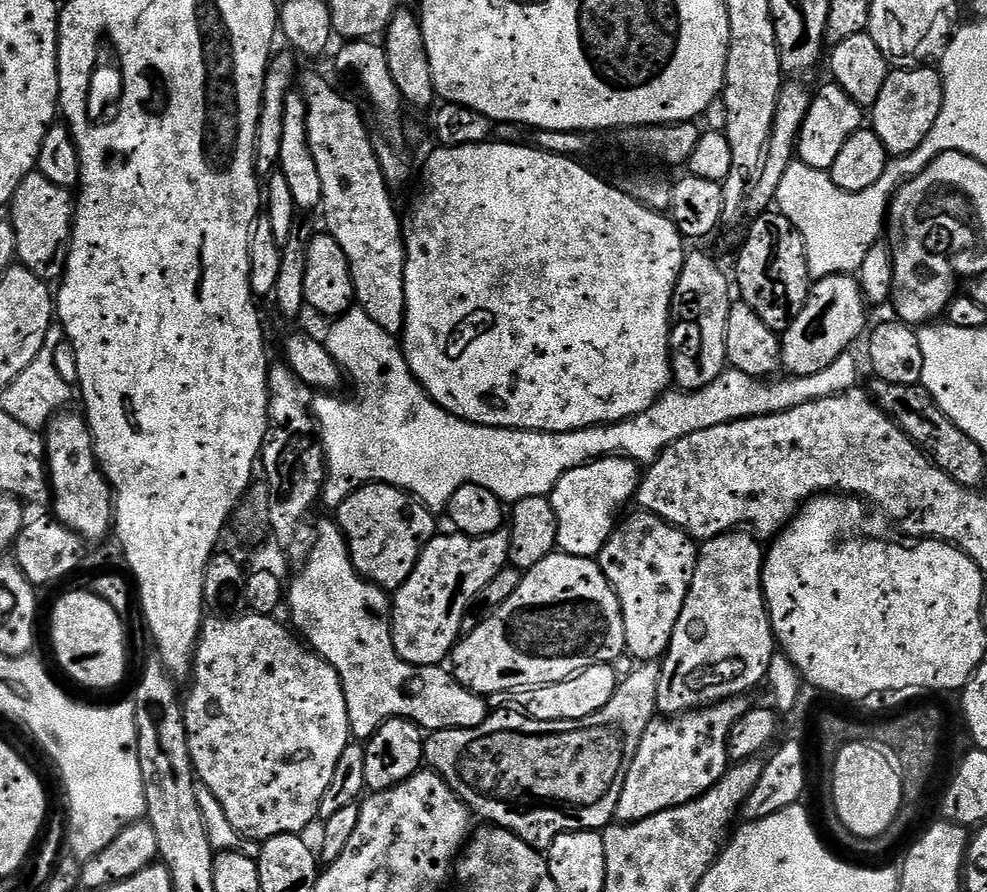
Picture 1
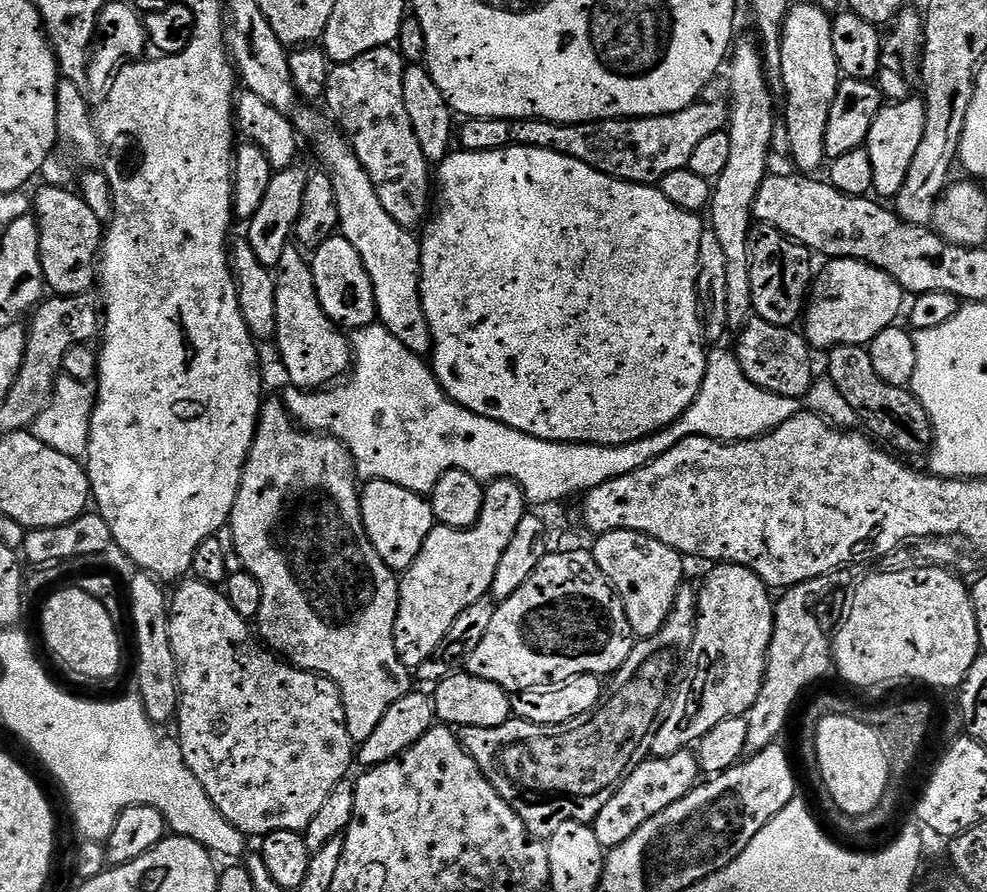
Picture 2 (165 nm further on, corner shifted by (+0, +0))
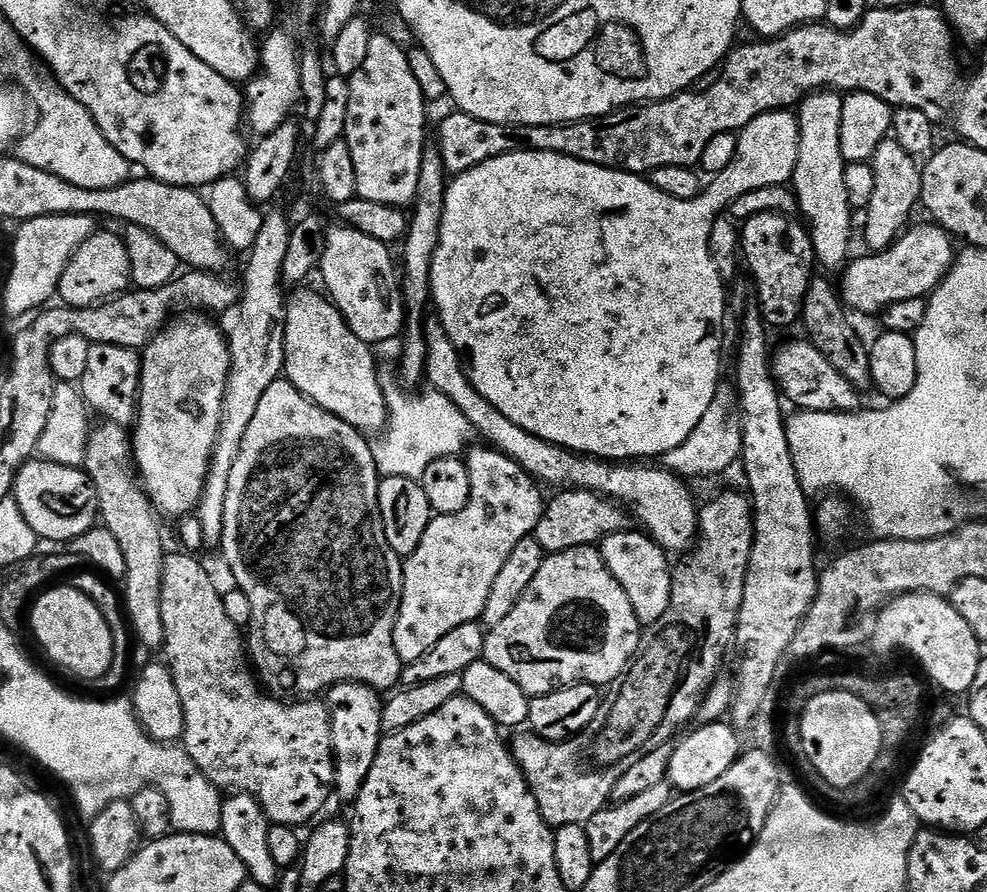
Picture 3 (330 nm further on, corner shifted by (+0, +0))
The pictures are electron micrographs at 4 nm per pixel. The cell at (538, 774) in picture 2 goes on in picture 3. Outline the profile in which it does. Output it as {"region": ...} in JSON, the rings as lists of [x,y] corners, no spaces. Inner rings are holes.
{"region":[[[743,491],[741,492],[724,492],[721,496],[714,497],[705,508],[703,505],[699,509],[700,526],[698,529],[698,539],[691,551],[681,559],[685,560],[680,565],[678,563],[675,565],[672,574],[670,606],[666,609],[666,614],[662,614],[662,618],[658,618],[658,622],[647,625],[643,629],[636,657],[632,659],[632,663],[629,664],[619,678],[607,685],[594,722],[590,722],[583,732],[577,732],[576,735],[568,737],[567,740],[543,740],[538,735],[527,734],[528,736],[520,736],[516,741],[511,741],[510,751],[512,757],[516,759],[516,765],[524,771],[526,782],[542,810],[542,818],[553,829],[561,828],[567,824],[587,824],[590,818],[594,818],[594,814],[598,814],[598,810],[605,808],[609,801],[612,800],[614,785],[618,783],[618,778],[622,778],[622,774],[626,774],[626,770],[630,770],[630,766],[636,765],[641,758],[646,758],[646,754],[650,754],[650,750],[658,750],[658,746],[669,743],[673,739],[671,736],[679,728],[685,727],[684,729],[687,729],[697,719],[700,706],[704,703],[708,689],[711,688],[713,682],[718,678],[719,672],[716,671],[719,670],[720,663],[724,660],[724,655],[730,652],[730,649],[733,647],[736,635],[736,619],[738,618],[738,610],[742,606],[742,590],[746,586],[746,570],[748,569],[750,550],[752,549],[752,502]]]}

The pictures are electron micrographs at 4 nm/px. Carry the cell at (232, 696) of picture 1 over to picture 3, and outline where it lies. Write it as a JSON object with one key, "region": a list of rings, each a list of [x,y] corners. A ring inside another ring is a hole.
{"region":[[[183,550],[177,551],[177,553],[177,556],[165,555],[160,597],[162,598],[162,626],[164,627],[162,652],[163,655],[168,655],[166,663],[172,672],[174,686],[178,686],[178,698],[182,698],[182,714],[184,715],[182,747],[184,751],[190,754],[194,766],[198,766],[198,770],[202,770],[202,774],[206,774],[206,778],[215,788],[221,790],[232,788],[228,790],[245,792],[254,797],[272,824],[284,824],[288,828],[296,828],[301,826],[300,824],[306,823],[307,820],[313,819],[312,821],[315,821],[321,815],[319,812],[327,806],[328,799],[333,799],[336,782],[336,758],[332,755],[332,713],[329,712],[327,703],[320,701],[319,704],[319,699],[316,698],[304,698],[299,702],[285,702],[271,694],[265,694],[252,667],[250,652],[246,647],[245,633],[238,626],[234,626],[234,622],[230,622],[230,617],[226,615],[226,606],[221,589],[216,589],[211,574],[196,561],[195,555]]]}

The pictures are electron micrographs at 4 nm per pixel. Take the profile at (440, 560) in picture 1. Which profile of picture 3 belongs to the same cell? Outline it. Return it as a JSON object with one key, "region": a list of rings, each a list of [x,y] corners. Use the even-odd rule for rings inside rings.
{"region":[[[473,447],[466,456],[470,474],[470,498],[466,506],[449,516],[433,515],[426,526],[426,534],[422,534],[422,542],[418,542],[418,550],[411,552],[403,561],[404,589],[400,613],[394,626],[394,650],[398,650],[398,658],[404,664],[413,664],[422,658],[431,648],[438,646],[438,642],[442,642],[450,630],[458,630],[458,626],[479,621],[483,617],[486,598],[490,598],[490,590],[494,586],[494,577],[502,571],[514,546],[518,546],[522,538],[535,533],[544,513],[546,496],[540,493],[541,485],[528,475],[527,470],[495,448],[482,447]]]}

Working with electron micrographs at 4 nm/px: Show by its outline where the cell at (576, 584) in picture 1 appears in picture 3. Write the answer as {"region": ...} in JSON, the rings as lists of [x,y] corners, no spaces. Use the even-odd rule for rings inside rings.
{"region":[[[599,547],[567,548],[564,552],[545,555],[542,570],[538,570],[534,582],[530,582],[526,594],[518,598],[518,606],[499,626],[487,629],[484,637],[483,659],[494,670],[514,678],[528,697],[545,696],[557,688],[572,684],[607,686],[623,674],[636,657],[640,645],[642,625],[626,598],[626,590],[618,586],[614,574],[600,557]]]}

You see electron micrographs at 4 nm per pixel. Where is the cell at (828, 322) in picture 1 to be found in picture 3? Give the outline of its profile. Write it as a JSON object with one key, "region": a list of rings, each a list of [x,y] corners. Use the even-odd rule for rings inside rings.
{"region":[[[927,223],[920,224],[917,228],[909,227],[886,251],[872,252],[868,256],[858,257],[857,260],[855,257],[843,269],[844,281],[839,281],[838,291],[843,303],[853,313],[880,314],[891,304],[907,299],[925,299],[935,292],[954,263],[954,240],[939,224]]]}

